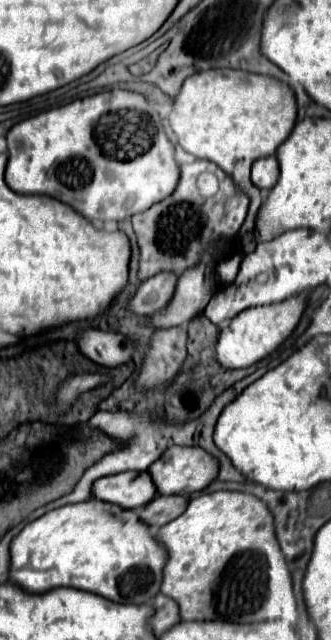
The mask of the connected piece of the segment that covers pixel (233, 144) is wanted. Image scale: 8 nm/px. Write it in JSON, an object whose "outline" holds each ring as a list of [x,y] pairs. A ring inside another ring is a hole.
{"outline":[[[205,70],[189,76],[179,94],[173,98],[173,110],[167,116],[181,148],[195,158],[211,160],[223,168],[243,192],[251,196],[246,220],[239,232],[244,252],[255,250],[257,213],[267,198],[268,190],[257,190],[249,180],[249,168],[255,160],[275,154],[279,144],[295,126],[297,106],[293,90],[271,76],[251,74],[243,70]]]}

